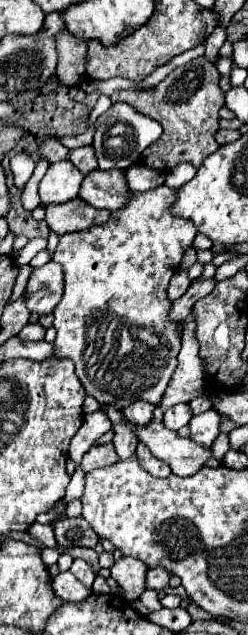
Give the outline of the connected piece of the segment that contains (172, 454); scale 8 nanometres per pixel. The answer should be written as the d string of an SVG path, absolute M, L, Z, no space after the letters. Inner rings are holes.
M103 405L101 409L103 409L103 413L109 417L111 423L115 423L115 425L129 425L129 427L137 433L137 439L139 439L141 443L145 443L147 449L149 449L157 459L165 461L165 463L171 467L171 471L173 471L175 475L179 475L179 477L189 477L189 475L197 473L197 471L205 465L205 461L211 457L211 451L209 451L209 449L197 445L197 443L191 441L191 439L181 439L175 431L167 429L165 423L163 423L163 411L161 411L159 407L155 409L153 421L151 421L149 425L133 425L131 421L127 421L127 419L123 417L121 409L113 409L113 405Z

